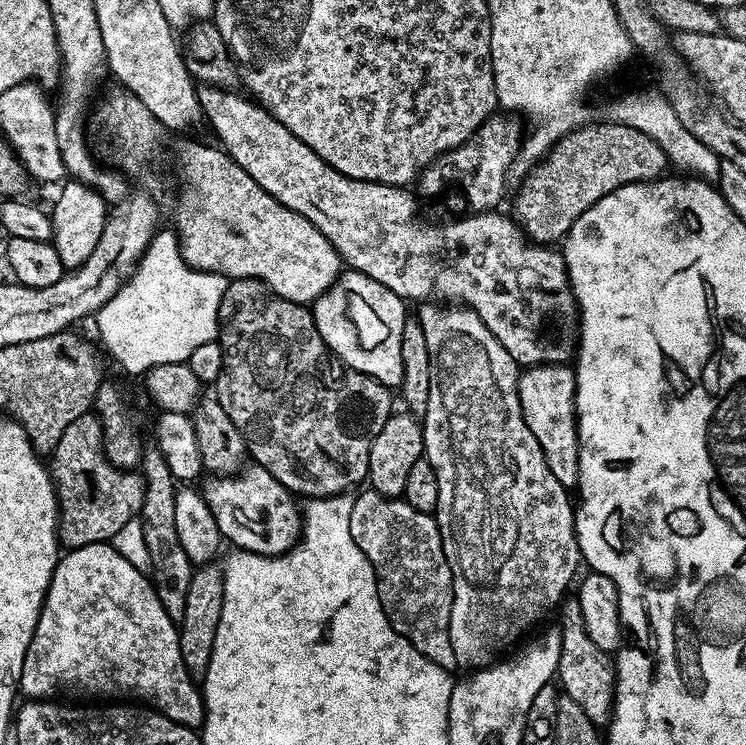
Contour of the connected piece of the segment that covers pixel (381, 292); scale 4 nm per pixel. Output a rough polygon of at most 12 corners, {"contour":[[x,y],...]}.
{"contour":[[344,270],[314,301],[343,364],[396,390],[405,301]]}

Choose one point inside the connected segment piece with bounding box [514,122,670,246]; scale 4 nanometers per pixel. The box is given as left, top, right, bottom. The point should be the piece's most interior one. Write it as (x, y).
(593, 160)

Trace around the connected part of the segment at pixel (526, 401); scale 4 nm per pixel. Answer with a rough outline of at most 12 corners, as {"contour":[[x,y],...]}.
{"contour":[[533,364],[518,382],[550,474],[578,478],[576,373]]}

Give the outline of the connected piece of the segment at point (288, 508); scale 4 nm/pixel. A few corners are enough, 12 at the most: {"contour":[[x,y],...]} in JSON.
{"contour":[[255,462],[202,484],[225,541],[281,556],[302,508]]}

